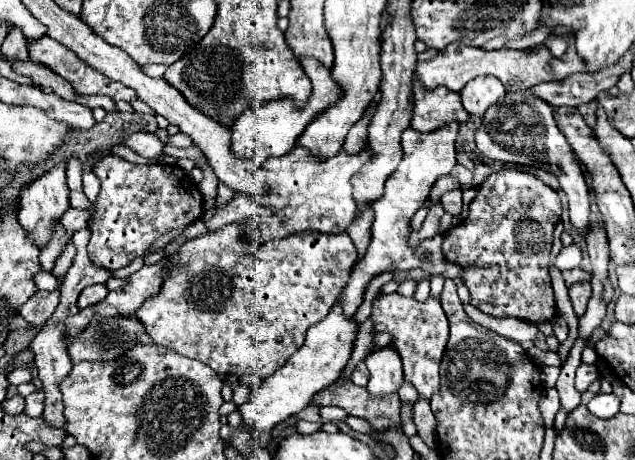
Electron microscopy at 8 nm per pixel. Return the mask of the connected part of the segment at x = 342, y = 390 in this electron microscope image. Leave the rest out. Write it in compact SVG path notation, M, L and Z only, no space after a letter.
M350 379L336 381L332 387L320 391L314 403L342 407L348 415L366 419L374 429L386 429L400 421L400 399L396 393L394 397L376 399L364 387L350 383Z

